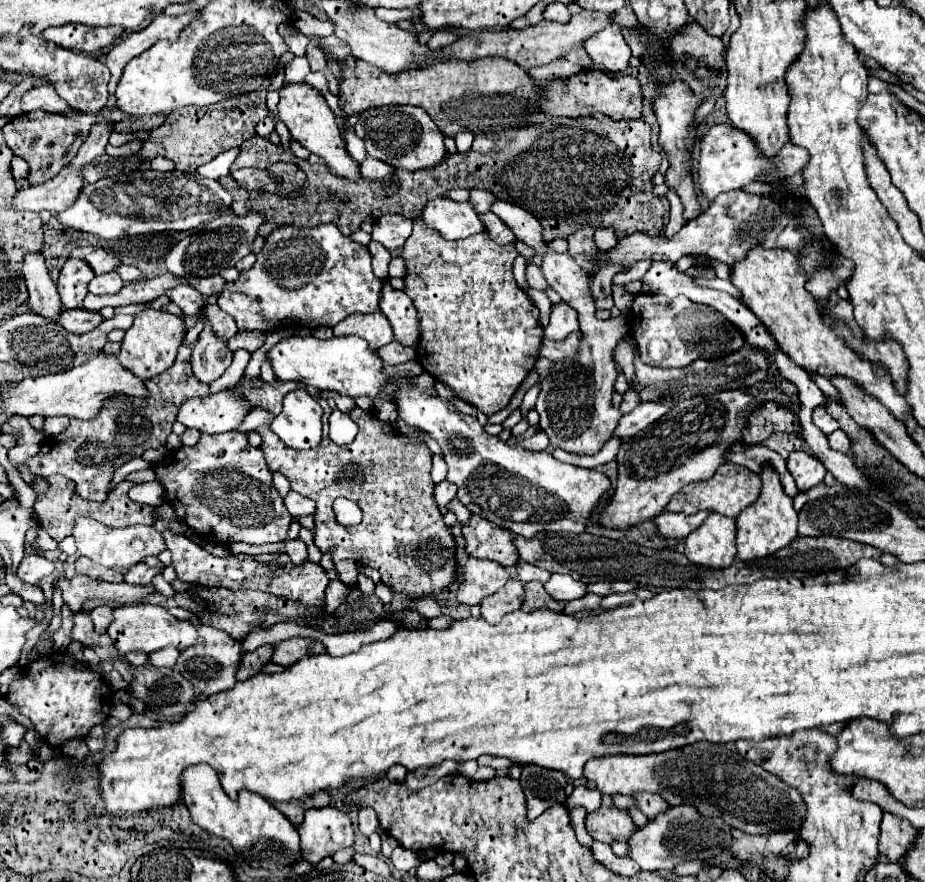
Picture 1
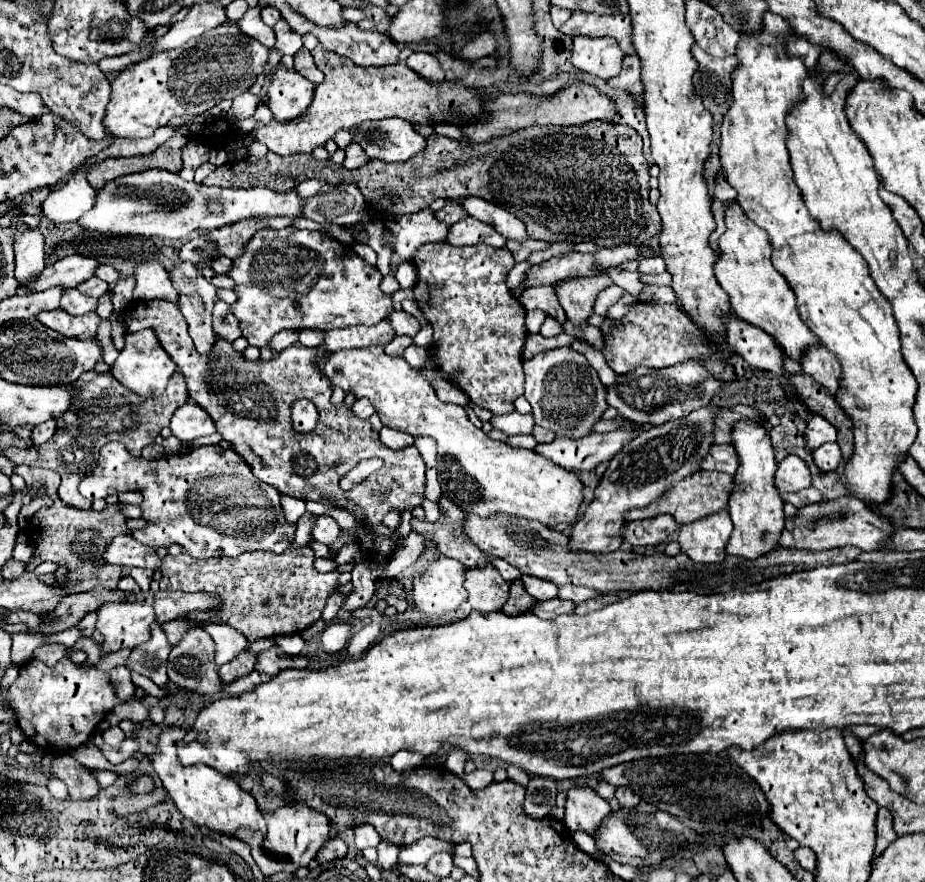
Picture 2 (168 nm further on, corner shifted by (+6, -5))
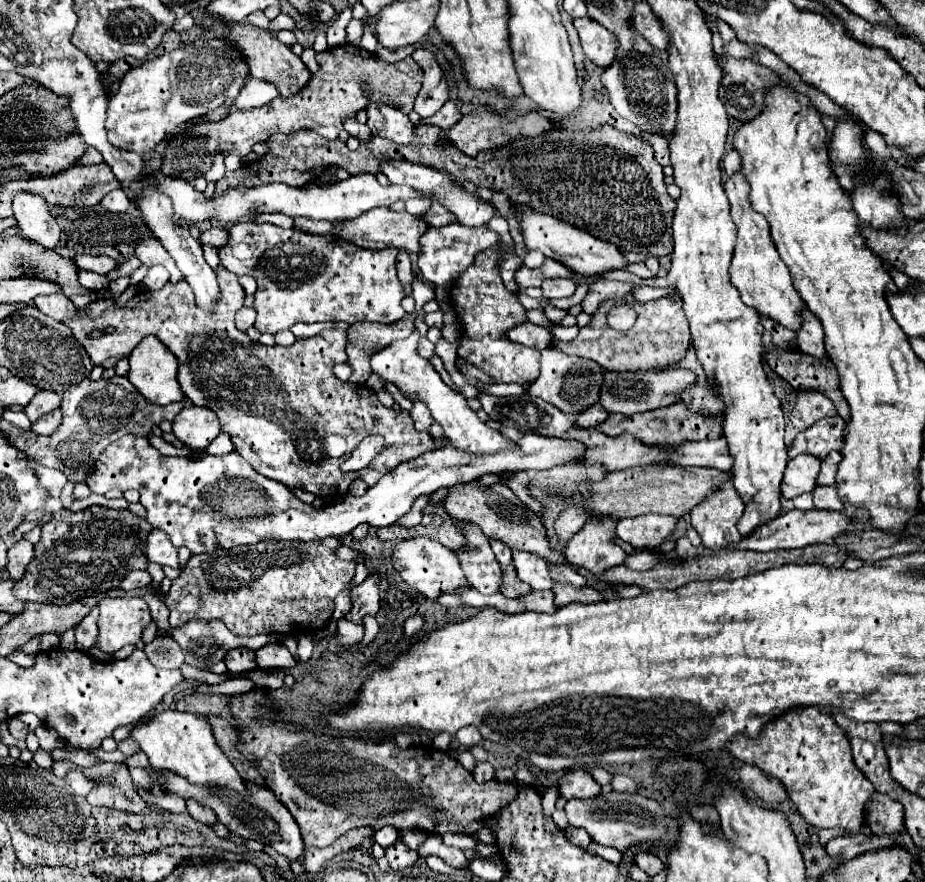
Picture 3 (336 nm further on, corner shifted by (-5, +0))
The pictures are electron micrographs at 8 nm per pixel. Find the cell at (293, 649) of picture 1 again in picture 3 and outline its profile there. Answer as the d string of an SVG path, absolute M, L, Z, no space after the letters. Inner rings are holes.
M269 643L255 651L257 665L261 669L293 669L297 661L281 643Z

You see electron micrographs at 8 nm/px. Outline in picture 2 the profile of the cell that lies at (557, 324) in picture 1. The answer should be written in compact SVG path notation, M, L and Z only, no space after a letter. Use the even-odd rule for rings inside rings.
M532 286L532 288L526 288L520 296L520 304L530 310L530 308L540 308L542 312L546 312L548 316L556 318L558 322L564 324L566 320L566 314L556 298L556 290L552 286Z

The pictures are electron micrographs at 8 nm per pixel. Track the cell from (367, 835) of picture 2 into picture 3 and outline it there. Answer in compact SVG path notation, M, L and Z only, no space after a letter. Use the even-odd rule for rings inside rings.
M381 827L379 831L375 831L373 839L375 839L383 849L387 849L387 847L391 847L391 845L399 839L399 831L397 831L397 829L391 829L391 827Z

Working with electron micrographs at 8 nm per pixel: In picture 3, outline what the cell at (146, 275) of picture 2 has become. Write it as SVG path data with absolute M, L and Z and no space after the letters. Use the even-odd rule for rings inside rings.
M147 237L147 239L143 239L137 247L135 247L135 253L137 253L137 259L143 263L143 265L147 265L147 267L151 267L151 265L163 265L169 273L171 273L171 279L169 279L169 283L179 283L183 277L181 277L181 273L179 273L179 269L177 269L177 265L173 263L173 259L171 259L171 255L165 251L165 247L155 239L155 237Z

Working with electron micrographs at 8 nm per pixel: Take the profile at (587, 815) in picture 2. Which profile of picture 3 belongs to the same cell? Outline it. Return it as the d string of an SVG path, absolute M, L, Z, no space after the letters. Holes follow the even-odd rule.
M585 769L569 771L563 775L559 779L559 791L565 799L593 799L601 793L597 781Z

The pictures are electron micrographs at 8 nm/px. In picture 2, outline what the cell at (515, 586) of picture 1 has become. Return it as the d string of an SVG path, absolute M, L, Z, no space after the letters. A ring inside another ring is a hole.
M492 564L476 566L476 570L464 570L464 588L468 590L468 602L472 608L482 612L502 608L508 598L508 582Z

